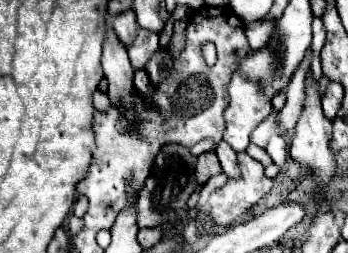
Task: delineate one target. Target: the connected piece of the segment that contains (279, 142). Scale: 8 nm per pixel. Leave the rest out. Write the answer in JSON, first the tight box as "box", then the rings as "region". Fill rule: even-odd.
{"box":[266,137,288,167],"region":[[[274,137],[274,139],[270,141],[270,147],[268,147],[266,151],[268,151],[268,155],[274,159],[274,163],[276,163],[278,167],[280,167],[280,165],[286,161],[286,157],[288,157],[282,137]]]}

